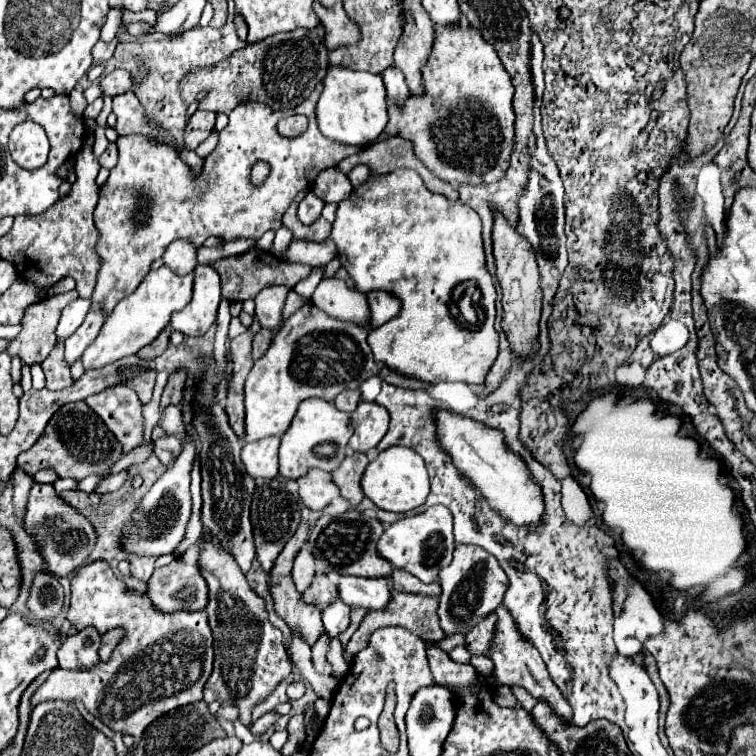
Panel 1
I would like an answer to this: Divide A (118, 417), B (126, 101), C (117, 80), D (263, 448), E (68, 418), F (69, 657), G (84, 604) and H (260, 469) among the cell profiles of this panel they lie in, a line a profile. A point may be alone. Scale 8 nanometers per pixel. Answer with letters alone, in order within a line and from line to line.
A
B
C
D H
E
F
G

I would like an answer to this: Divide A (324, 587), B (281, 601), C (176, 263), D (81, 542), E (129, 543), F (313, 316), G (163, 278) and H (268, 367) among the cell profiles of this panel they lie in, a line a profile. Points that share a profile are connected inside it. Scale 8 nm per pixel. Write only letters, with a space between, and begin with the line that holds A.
A
B
C
D
E
F H
G

